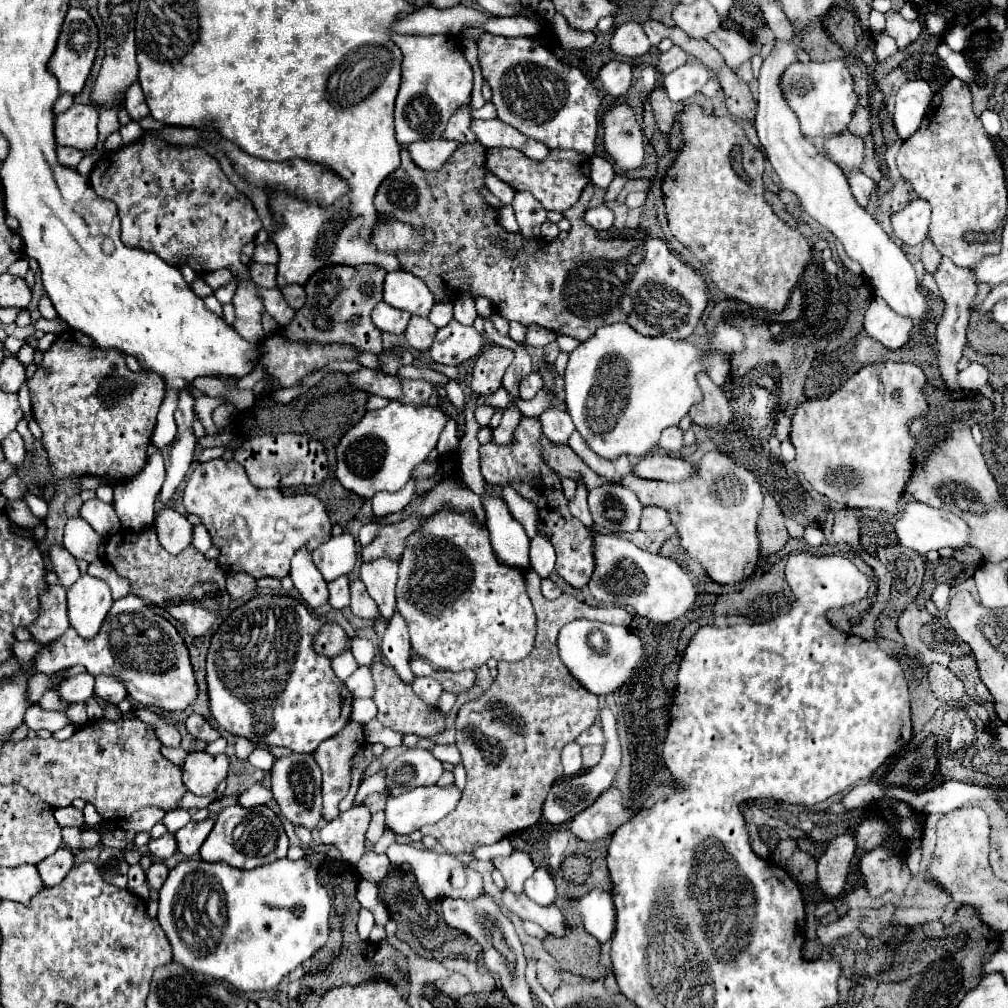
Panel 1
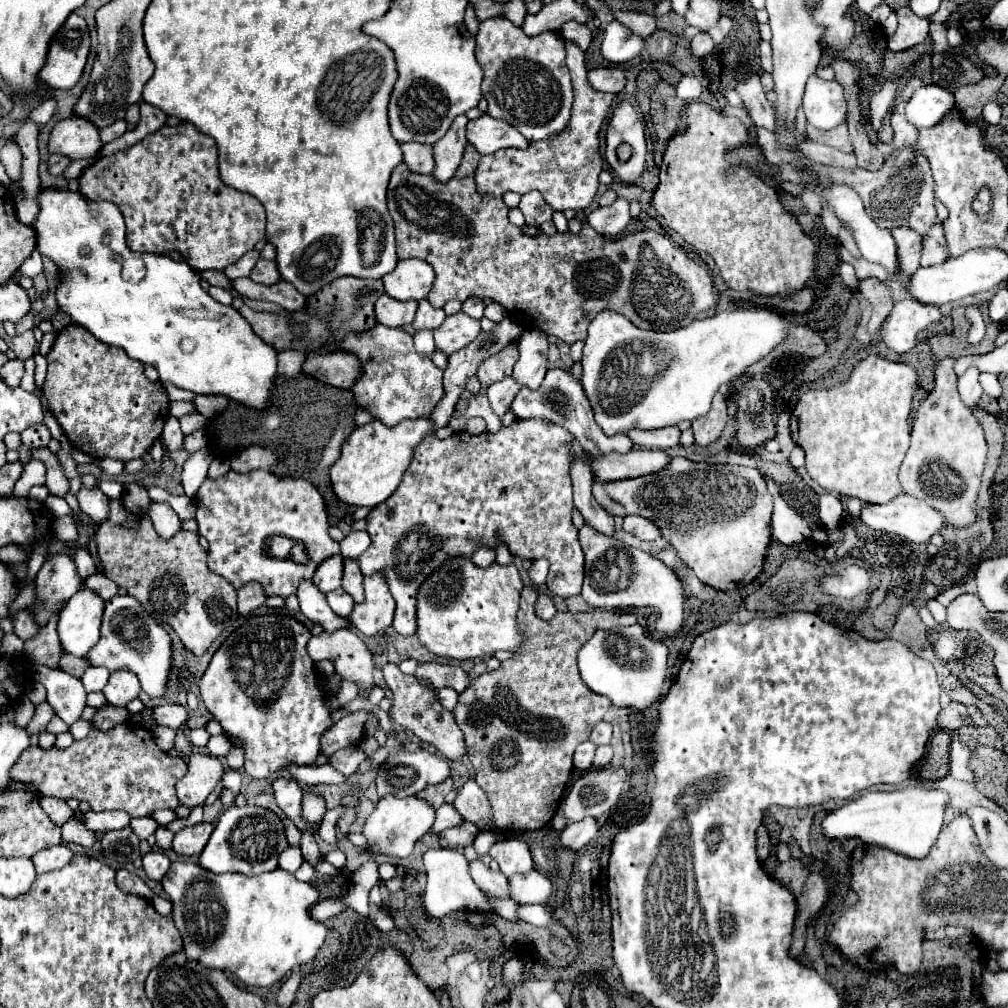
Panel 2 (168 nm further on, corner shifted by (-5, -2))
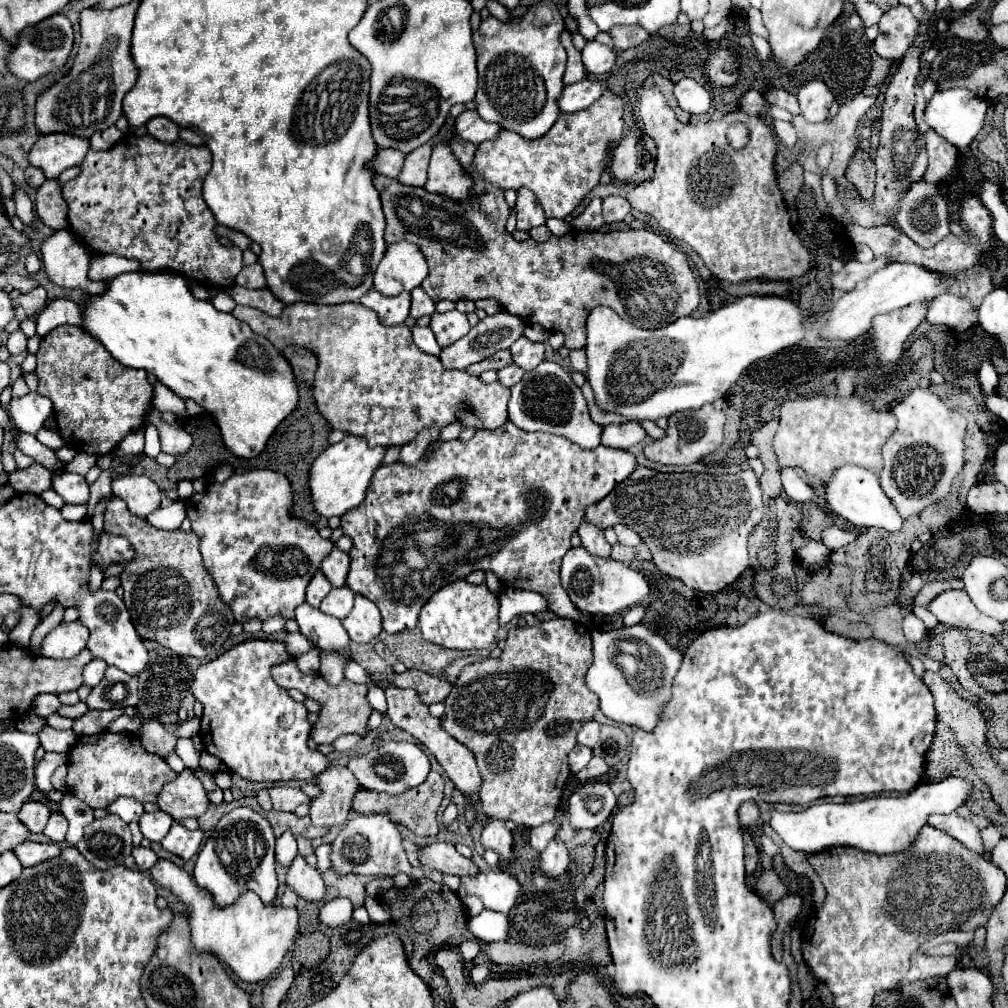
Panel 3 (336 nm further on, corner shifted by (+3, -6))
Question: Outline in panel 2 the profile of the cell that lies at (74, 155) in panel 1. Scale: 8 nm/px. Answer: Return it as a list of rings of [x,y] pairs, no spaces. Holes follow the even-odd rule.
[[[50,155],[50,159],[48,159],[48,173],[50,175],[62,175],[66,167],[68,167],[68,159],[66,157]]]

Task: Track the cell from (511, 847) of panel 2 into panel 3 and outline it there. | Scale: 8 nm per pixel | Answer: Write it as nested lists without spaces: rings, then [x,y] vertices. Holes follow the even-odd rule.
[[[492,819],[492,823],[482,831],[480,843],[484,849],[494,851],[500,857],[500,861],[510,861],[514,855],[512,833],[510,829],[506,829],[506,823],[500,819]]]

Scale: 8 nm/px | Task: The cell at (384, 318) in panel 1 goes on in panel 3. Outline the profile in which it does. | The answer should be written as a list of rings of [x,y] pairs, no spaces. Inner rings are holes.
[[[370,289],[360,297],[360,303],[378,313],[380,323],[392,327],[408,319],[410,311],[410,293],[400,293],[396,297],[384,297],[376,289]]]

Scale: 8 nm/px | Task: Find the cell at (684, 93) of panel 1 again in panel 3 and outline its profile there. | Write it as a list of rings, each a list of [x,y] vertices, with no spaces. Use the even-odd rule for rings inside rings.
[[[682,79],[674,85],[674,97],[678,101],[678,105],[692,113],[692,115],[698,115],[698,113],[706,113],[708,107],[710,107],[710,95],[708,91],[696,83],[694,79]]]

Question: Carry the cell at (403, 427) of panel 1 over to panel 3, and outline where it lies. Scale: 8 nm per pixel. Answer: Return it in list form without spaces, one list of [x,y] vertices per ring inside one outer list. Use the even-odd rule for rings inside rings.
[[[348,435],[340,443],[330,445],[314,463],[310,469],[310,493],[316,511],[322,517],[334,517],[344,515],[350,509],[356,509],[364,503],[364,497],[368,493],[372,475],[382,465],[382,459],[386,455],[386,447],[368,447],[368,443],[362,437]]]

